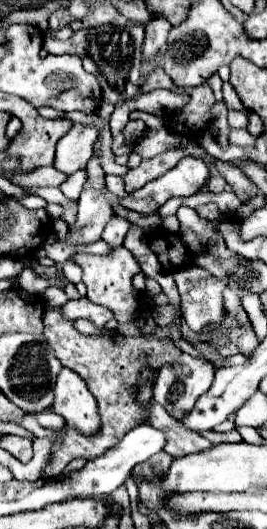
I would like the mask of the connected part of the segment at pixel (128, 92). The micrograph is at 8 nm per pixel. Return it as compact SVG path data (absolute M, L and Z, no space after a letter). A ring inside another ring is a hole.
M102 25L92 29L74 31L68 41L56 41L52 37L44 39L44 49L48 53L70 53L84 61L84 69L96 75L102 87L104 103L120 103L132 99L140 93L140 61L144 45L144 25Z

